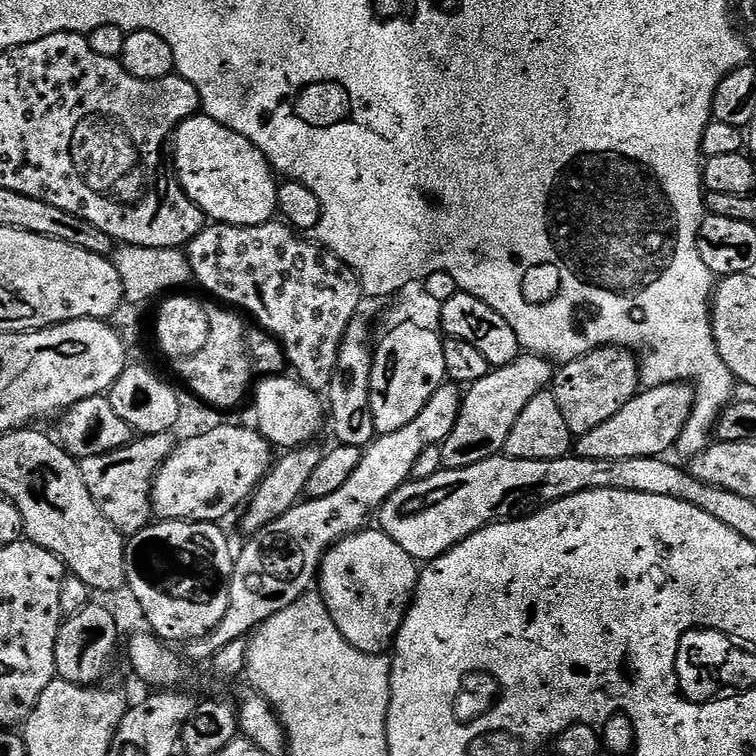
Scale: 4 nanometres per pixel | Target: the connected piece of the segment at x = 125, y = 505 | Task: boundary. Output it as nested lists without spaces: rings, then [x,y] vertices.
[[[172,432],[141,435],[124,448],[110,450],[110,454],[98,454],[94,458],[79,461],[82,482],[86,482],[90,498],[94,498],[98,510],[102,510],[102,514],[106,514],[106,518],[110,518],[112,525],[126,538],[153,523],[152,482],[164,459],[178,443],[177,437],[174,437]]]

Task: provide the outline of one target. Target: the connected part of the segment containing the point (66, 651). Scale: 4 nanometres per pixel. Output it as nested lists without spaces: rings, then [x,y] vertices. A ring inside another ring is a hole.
[[[89,602],[82,611],[67,617],[60,625],[58,642],[54,646],[54,662],[57,677],[61,680],[96,686],[103,681],[100,679],[107,674],[112,664],[112,655],[120,640],[120,628],[116,625],[115,614],[96,603]]]

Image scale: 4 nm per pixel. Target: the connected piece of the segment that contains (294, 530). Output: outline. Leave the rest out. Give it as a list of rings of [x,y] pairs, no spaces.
[[[444,383],[432,395],[430,402],[422,406],[422,414],[418,414],[414,422],[402,426],[402,430],[394,430],[394,434],[377,435],[363,449],[358,470],[354,470],[354,474],[350,474],[348,481],[339,490],[334,490],[334,494],[298,502],[286,514],[282,514],[282,518],[255,533],[241,552],[239,549],[232,565],[230,606],[226,606],[226,618],[222,618],[214,630],[187,645],[187,659],[211,661],[222,646],[251,637],[261,624],[274,618],[274,614],[301,600],[317,579],[324,553],[343,536],[369,527],[371,520],[368,519],[377,515],[386,498],[408,483],[414,462],[418,462],[422,450],[426,450],[426,446],[444,443],[450,430],[454,430],[454,422],[458,422],[461,399],[461,389],[455,383]]]

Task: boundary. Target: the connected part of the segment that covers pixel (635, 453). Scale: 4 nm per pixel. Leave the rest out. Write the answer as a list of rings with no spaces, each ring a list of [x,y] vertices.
[[[669,381],[656,388],[645,387],[637,392],[614,418],[606,418],[602,426],[594,426],[575,441],[575,455],[595,460],[613,460],[614,458],[646,458],[664,456],[671,453],[684,427],[685,420],[692,413],[695,389],[685,381]]]

